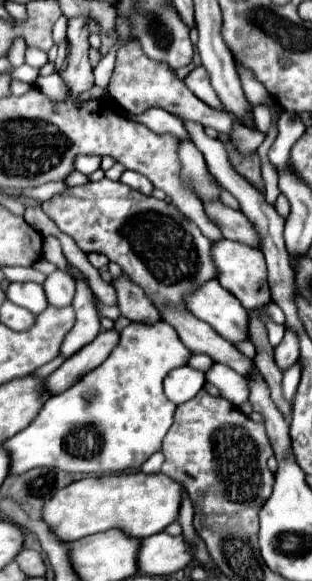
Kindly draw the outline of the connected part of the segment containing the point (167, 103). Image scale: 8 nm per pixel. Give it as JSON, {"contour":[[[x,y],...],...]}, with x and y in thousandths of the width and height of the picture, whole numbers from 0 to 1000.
{"contour":[[[439,67],[413,71],[401,81],[381,84],[375,112],[369,112],[369,122],[362,122],[362,133],[356,133],[356,143],[349,143],[343,157],[388,181],[388,188],[401,188],[420,198],[446,198],[446,194],[458,194],[471,188],[516,184],[516,188],[542,191],[548,198],[561,198],[561,201],[574,201],[587,208],[631,208],[651,219],[696,222],[702,229],[734,229],[740,219],[747,219],[747,205],[740,205],[734,194],[683,188],[663,177],[651,177],[644,170],[631,170],[599,153],[599,146],[567,133],[561,119],[548,119],[522,105],[478,102],[458,91],[458,84],[452,84]]]}

